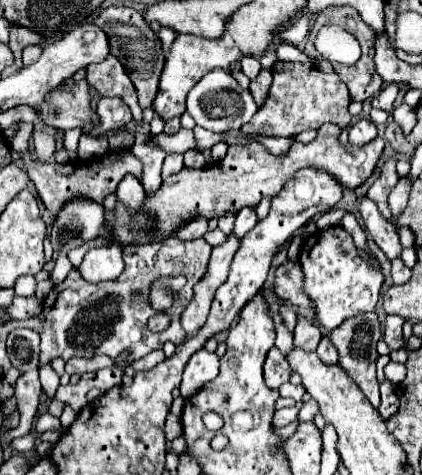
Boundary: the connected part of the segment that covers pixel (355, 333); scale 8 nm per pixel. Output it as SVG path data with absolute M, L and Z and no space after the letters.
M366 313L366 315L356 315L354 319L348 319L334 331L330 331L330 339L334 347L340 353L340 365L346 369L346 373L358 383L362 393L368 397L370 405L378 409L380 405L380 393L378 393L378 379L376 379L376 343L382 339L382 329L380 329L380 319L376 313Z

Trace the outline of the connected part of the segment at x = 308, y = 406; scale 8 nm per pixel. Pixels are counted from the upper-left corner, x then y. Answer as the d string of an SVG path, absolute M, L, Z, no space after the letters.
M310 399L302 405L302 409L298 413L298 421L314 421L316 415L318 415L318 403L314 399Z

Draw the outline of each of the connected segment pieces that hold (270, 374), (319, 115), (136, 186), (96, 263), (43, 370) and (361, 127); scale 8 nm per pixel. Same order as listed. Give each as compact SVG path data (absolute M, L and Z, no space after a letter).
M272 347L266 357L266 363L264 363L266 385L270 389L280 389L280 385L286 383L290 379L290 375L292 375L292 371L290 371L290 365L286 363L286 357L280 353L278 347Z
M276 61L272 67L272 87L266 103L258 109L254 119L242 127L244 133L270 135L270 137L296 137L306 129L320 129L324 123L336 123L346 127L352 121L348 113L350 93L344 81L336 73L322 73L312 61L308 63L288 63Z
M126 175L118 185L118 199L126 203L134 213L140 213L140 205L144 203L144 187L134 175Z
M114 245L90 249L78 267L80 275L90 283L116 279L122 273L122 269L124 269L122 249Z
M50 365L40 367L40 383L42 383L42 391L48 399L54 397L58 385L60 385L60 377L54 373L54 369Z
M360 119L350 129L350 143L352 145L366 145L376 137L376 125L372 121Z

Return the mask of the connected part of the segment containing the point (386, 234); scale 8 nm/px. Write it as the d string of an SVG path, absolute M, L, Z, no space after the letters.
M364 197L360 201L360 215L364 219L364 227L366 231L370 233L370 237L374 239L374 243L386 253L386 257L392 261L396 257L402 255L402 245L400 245L400 239L398 239L398 233L394 231L392 223L386 221L376 203L368 197Z

